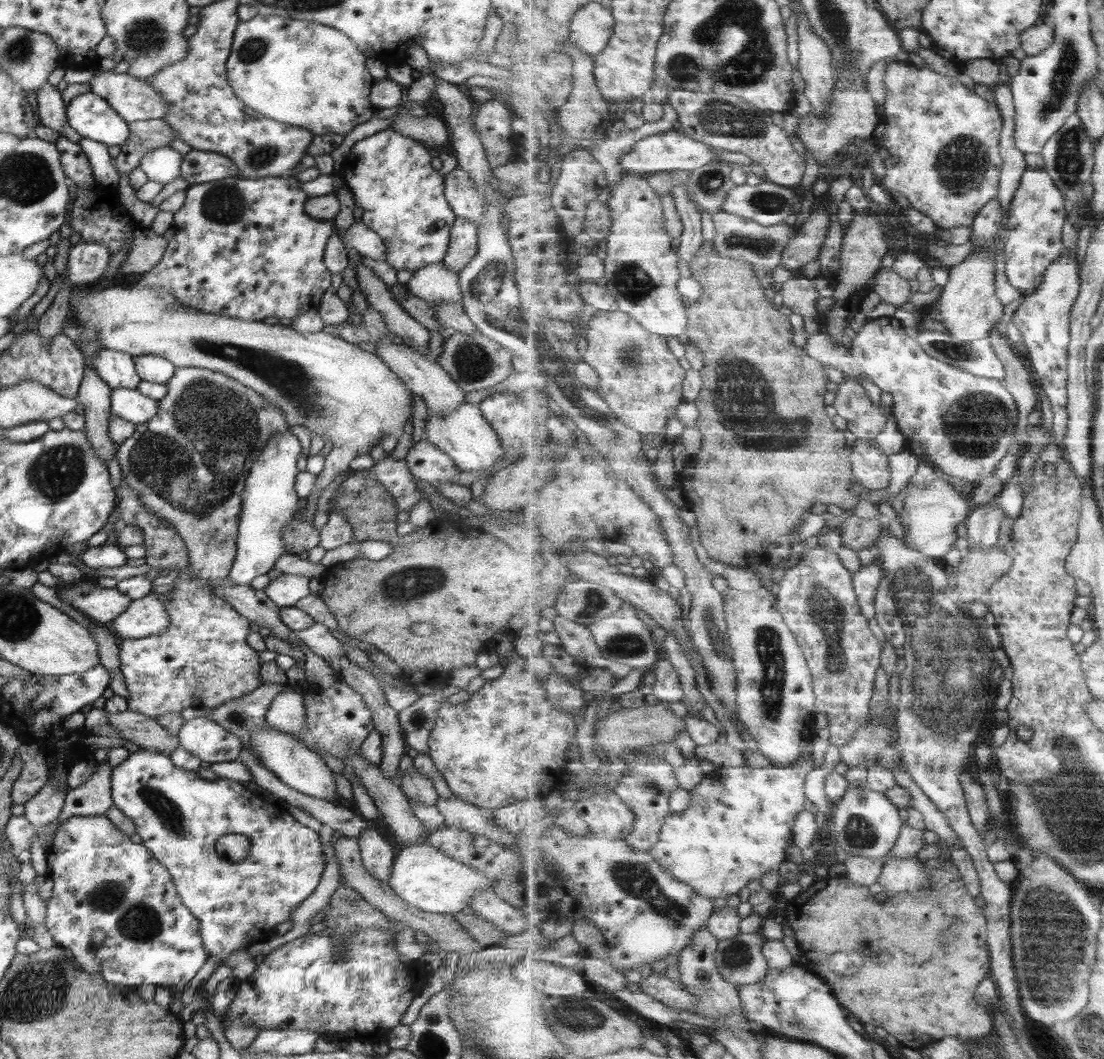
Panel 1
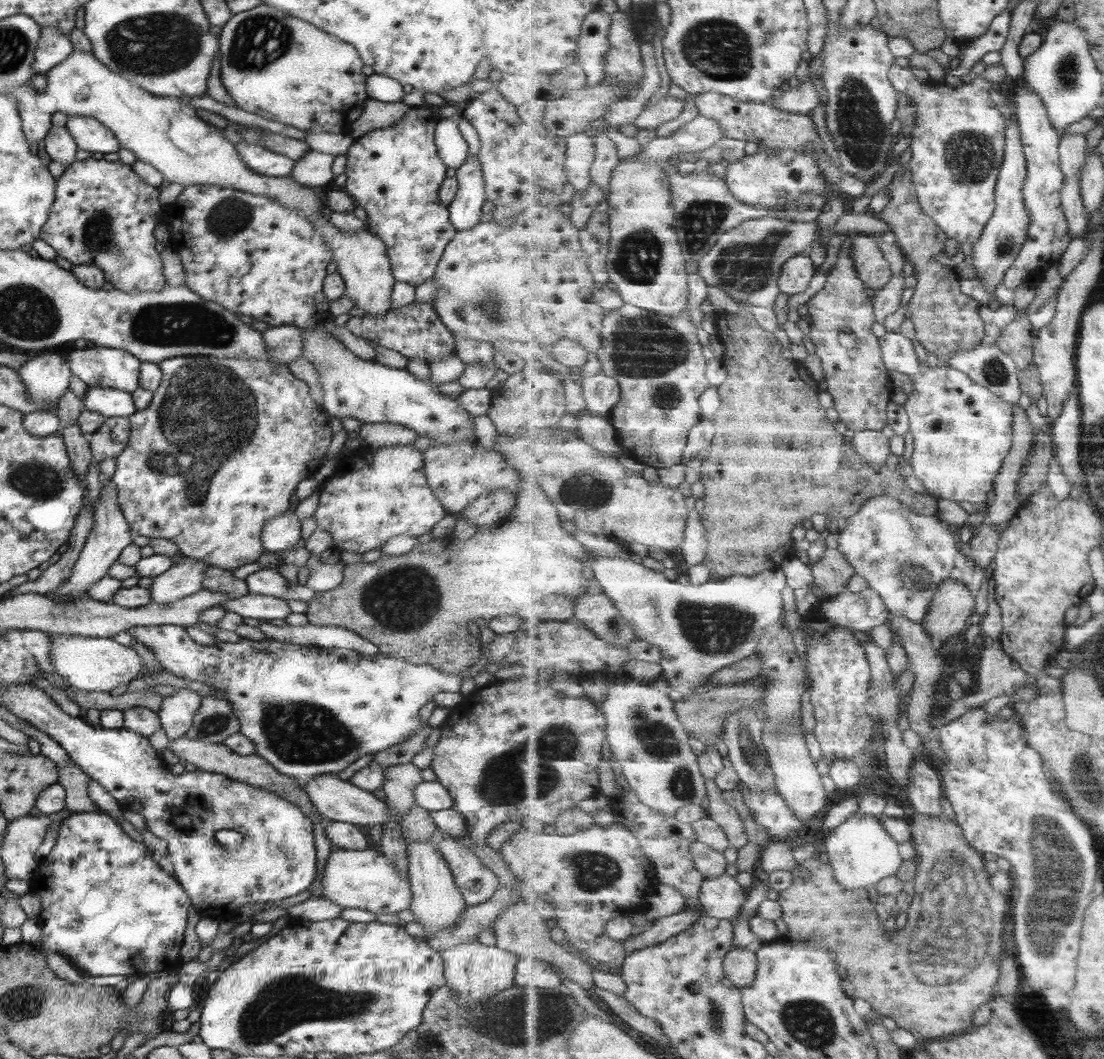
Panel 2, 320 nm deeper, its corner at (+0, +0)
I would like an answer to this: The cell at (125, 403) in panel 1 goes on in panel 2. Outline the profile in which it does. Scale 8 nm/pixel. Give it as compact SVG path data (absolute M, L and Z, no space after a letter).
M100 386L87 387L81 399L84 410L101 417L127 417L135 413L130 393Z

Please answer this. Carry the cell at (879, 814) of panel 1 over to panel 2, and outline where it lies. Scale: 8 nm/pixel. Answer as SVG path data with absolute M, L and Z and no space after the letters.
M860 810L823 839L822 849L828 854L828 862L833 867L837 881L849 889L876 886L884 878L899 874L900 866L905 861L900 853L900 843L885 830L880 817L864 814Z

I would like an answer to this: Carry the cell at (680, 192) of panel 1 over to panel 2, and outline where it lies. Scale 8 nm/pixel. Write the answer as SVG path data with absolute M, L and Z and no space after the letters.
M698 271L690 275L688 283L688 308L676 317L629 303L619 310L608 311L602 330L603 343L597 353L602 372L616 378L622 388L621 401L609 418L617 430L619 444L639 462L657 469L684 462L689 433L702 418L699 398L710 386L705 376L708 362L689 312L707 301L708 283Z

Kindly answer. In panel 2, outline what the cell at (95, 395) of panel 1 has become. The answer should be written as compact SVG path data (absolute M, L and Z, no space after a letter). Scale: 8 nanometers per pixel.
M101 475L99 482L101 483L101 490L95 501L93 526L90 528L87 539L85 539L83 549L73 563L69 576L56 589L45 594L48 599L58 596L60 600L67 603L87 597L89 588L107 574L107 569L119 558L121 550L129 545L133 539L134 535L131 534L130 526L118 507L115 485L111 483L111 478Z

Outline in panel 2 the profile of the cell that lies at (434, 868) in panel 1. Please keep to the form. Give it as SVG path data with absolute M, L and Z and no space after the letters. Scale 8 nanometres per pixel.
M335 849L327 856L321 876L323 898L340 906L341 909L357 908L377 915L397 914L409 910L411 887L407 873L404 876L395 870L389 859L373 849Z

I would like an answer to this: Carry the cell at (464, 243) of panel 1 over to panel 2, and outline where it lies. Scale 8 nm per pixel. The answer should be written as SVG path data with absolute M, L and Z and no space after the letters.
M467 157L456 168L454 177L458 185L453 200L446 207L448 218L456 231L467 230L484 219L481 216L481 204L486 197L478 158Z

